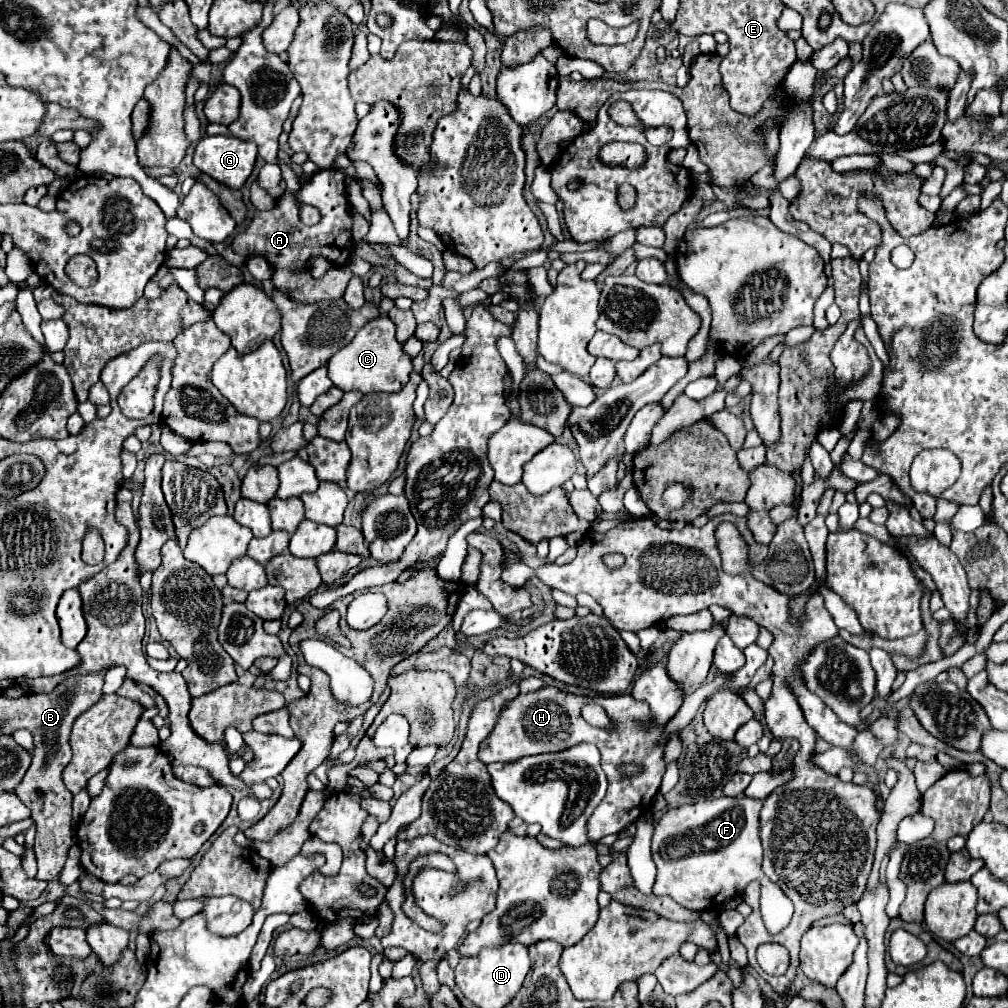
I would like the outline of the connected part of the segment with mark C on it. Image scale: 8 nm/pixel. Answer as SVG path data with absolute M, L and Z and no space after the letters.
M378 317L368 321L352 339L350 345L342 347L326 363L328 377L342 391L360 391L360 393L398 393L406 383L412 371L412 359L404 353L402 345L396 339L394 323L388 317Z

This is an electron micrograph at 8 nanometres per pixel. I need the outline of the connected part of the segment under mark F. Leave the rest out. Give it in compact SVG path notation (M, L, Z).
M718 797L698 801L694 805L682 805L668 809L660 821L654 823L652 859L658 867L654 895L668 895L690 911L716 909L726 899L742 895L748 883L762 881L762 843L760 843L760 809L762 799L752 797Z

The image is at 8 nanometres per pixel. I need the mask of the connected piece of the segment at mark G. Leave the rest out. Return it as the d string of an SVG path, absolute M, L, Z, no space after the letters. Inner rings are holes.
M232 135L202 137L194 149L194 165L230 189L240 189L256 163L256 147Z

